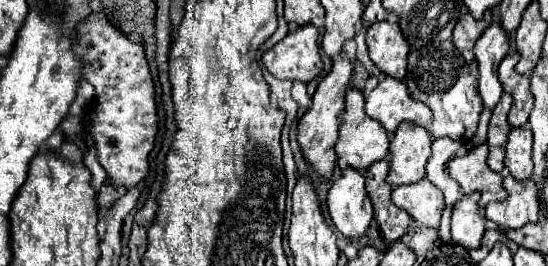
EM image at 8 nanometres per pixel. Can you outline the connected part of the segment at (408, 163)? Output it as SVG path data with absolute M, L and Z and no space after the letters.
M401 122L389 144L391 166L387 182L397 188L425 178L425 164L431 154L431 136L423 126Z

